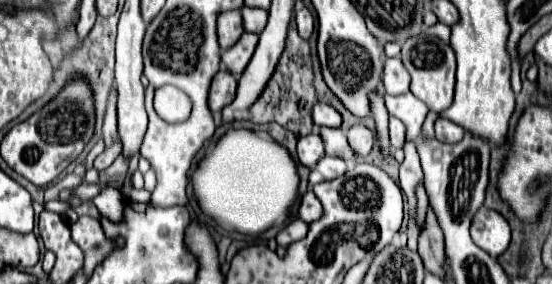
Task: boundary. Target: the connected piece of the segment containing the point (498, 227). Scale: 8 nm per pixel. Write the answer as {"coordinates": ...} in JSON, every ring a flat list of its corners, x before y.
{"coordinates":[[481,207,471,225,471,237,473,237,475,245,479,245,491,257,497,259,509,247,511,229,509,229,507,219,501,213]]}

